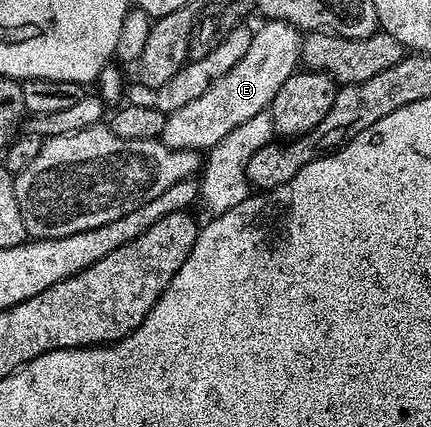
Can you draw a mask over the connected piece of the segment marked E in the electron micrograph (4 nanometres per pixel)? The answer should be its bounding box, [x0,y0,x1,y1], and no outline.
[160,19,302,152]

